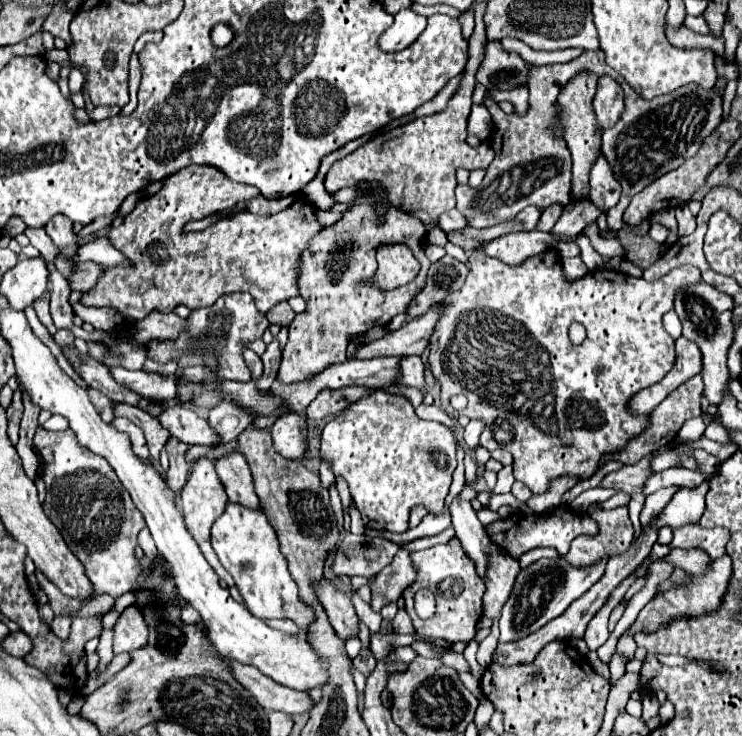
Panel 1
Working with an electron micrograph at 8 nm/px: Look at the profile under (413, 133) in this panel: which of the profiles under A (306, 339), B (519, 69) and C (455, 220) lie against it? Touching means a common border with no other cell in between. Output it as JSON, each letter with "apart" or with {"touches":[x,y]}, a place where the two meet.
{"A":{"touches":[366,184]},"B":{"touches":[480,62]},"C":{"touches":[445,212]}}

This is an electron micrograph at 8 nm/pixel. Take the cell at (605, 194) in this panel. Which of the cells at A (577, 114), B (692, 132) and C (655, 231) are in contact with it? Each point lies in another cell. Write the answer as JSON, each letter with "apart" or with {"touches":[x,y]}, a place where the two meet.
{"A":{"touches":[588,171]},"B":{"touches":[614,177]},"C":"apart"}

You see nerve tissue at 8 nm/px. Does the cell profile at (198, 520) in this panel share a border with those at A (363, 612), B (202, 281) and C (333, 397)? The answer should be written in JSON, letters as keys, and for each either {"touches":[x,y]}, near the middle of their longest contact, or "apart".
{"A":"apart","B":"apart","C":"apart"}

